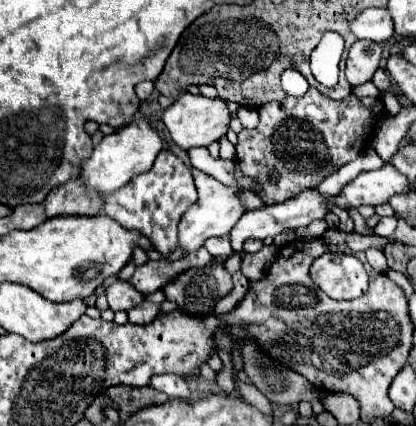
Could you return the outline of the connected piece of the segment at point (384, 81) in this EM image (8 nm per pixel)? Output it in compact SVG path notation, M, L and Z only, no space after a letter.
M379 67L373 75L372 82L378 89L380 95L385 91L393 91L392 80L388 76L386 70Z

